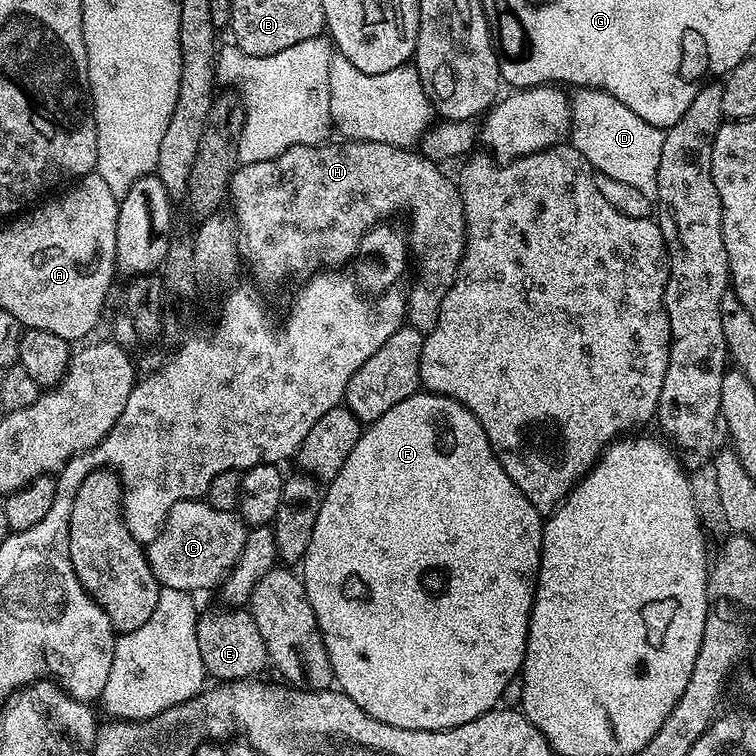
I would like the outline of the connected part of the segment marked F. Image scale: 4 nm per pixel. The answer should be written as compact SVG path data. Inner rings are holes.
M418 390L406 398L406 402L398 402L398 406L386 410L382 418L361 431L342 470L327 481L320 498L318 518L314 521L314 534L310 534L310 546L302 561L304 589L320 627L339 691L358 702L370 718L406 730L446 732L492 711L501 703L503 690L510 680L519 677L524 667L528 623L536 597L536 575L542 563L543 533L542 513L524 497L518 486L514 486L514 482L510 482L510 474L502 470L502 462L498 462L490 438L486 438L486 430L482 430L478 418L474 418L466 406L449 396Z

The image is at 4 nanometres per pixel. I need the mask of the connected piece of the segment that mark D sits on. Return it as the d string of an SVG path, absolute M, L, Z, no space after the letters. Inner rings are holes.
M576 88L570 99L572 147L582 153L599 175L618 178L618 182L626 182L642 190L646 198L655 201L658 197L658 168L662 162L665 129L650 126L650 122L638 118L630 106L618 102L618 98L598 88Z

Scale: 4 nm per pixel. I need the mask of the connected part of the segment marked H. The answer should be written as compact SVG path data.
M345 139L344 144L311 144L292 146L278 158L266 162L240 164L228 186L231 215L242 241L242 256L248 259L252 272L268 284L276 284L287 276L307 277L324 266L344 266L357 255L360 242L368 229L377 222L387 221L395 212L408 211L412 219L410 240L413 245L424 244L424 284L416 284L407 293L407 323L419 332L434 330L442 298L454 286L464 243L468 241L466 214L459 187L443 172L441 165L421 156L412 148L399 148L386 142L366 142Z

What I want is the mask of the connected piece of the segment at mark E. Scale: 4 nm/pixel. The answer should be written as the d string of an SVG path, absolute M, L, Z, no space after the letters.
M219 606L213 612L199 613L196 621L198 649L204 663L204 671L216 682L250 680L261 675L260 671L269 667L270 661L266 642L258 631L252 613L247 607L234 608Z

